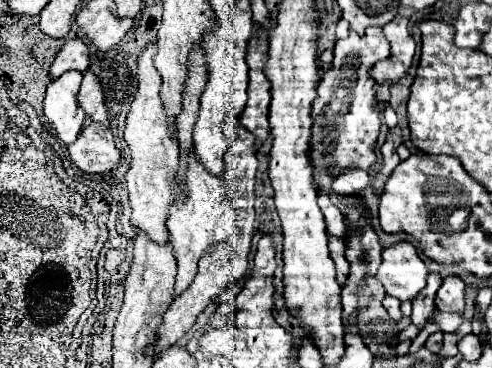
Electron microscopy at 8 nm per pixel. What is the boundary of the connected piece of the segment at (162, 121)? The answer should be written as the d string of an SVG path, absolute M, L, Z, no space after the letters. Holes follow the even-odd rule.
M149 42L137 58L137 94L129 104L129 112L125 118L125 134L123 134L131 150L131 170L127 172L125 178L127 178L129 200L133 206L131 224L135 228L143 228L155 242L165 242L167 240L165 220L169 216L169 206L175 200L171 180L179 166L179 142L169 132L169 126L173 126L175 120L167 116L167 108L161 98L161 90L159 90L161 76L153 66L155 52L157 52L157 44ZM143 170L149 170L149 172L143 172Z

